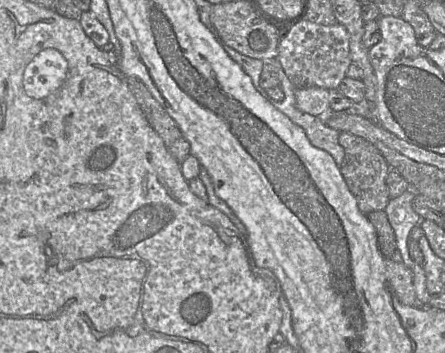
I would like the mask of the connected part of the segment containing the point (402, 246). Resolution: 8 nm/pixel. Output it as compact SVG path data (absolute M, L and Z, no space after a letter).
M408 189L400 196L390 199L384 210L394 230L397 248L400 251L404 264L412 261L408 249L409 236L411 230L416 225L419 225L422 219L414 211L412 205L416 194L416 191Z

